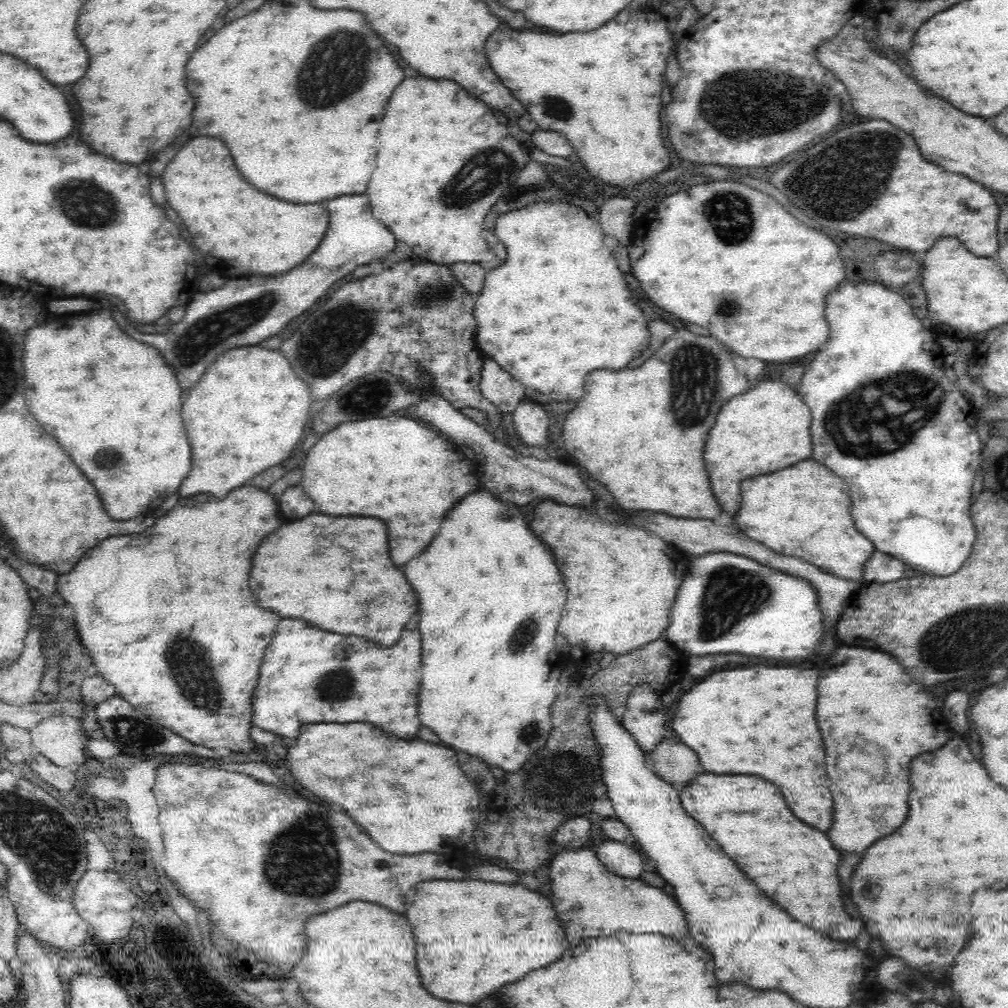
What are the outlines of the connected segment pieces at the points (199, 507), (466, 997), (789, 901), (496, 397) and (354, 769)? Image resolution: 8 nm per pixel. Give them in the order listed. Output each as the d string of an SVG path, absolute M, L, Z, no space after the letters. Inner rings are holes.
M242 486L242 488L236 488L234 492L230 492L228 498L224 498L224 500L218 500L214 496L208 496L208 494L190 496L188 504L182 504L182 502L176 504L172 508L170 516L162 516L162 520L158 520L158 524L154 524L154 528L146 528L146 532L140 532L134 536L108 538L102 544L98 544L96 548L92 548L90 552L86 552L86 556L82 556L82 560L75 565L72 572L58 573L55 582L57 591L66 604L70 604L74 609L75 626L77 626L82 642L86 645L86 652L92 656L98 670L97 674L102 675L112 687L116 688L117 694L126 700L131 707L145 714L146 717L156 720L164 728L178 732L188 742L206 748L222 747L232 750L232 752L250 752L252 750L252 740L250 740L252 704L250 704L250 696L252 696L252 690L254 690L256 680L258 680L258 668L260 668L264 650L274 636L274 628L276 628L280 616L274 612L262 610L258 606L256 596L252 596L252 590L248 584L248 574L250 574L250 560L252 560L254 552L258 550L258 544L270 532L274 532L278 528L280 528L278 502L274 500L274 496L270 496L268 492L264 492L260 488ZM182 570L186 570L186 574L188 574L188 586L184 586L184 582L182 582L182 578L184 578ZM214 606L220 606L220 616L216 616L212 612Z
M430 880L418 884L416 900L406 912L416 938L418 972L422 986L438 998L476 1004L492 990L522 980L526 972L538 970L556 962L570 945L552 900L535 891L526 890L522 883L486 884L482 880Z
M702 774L679 791L682 807L694 820L697 820L706 832L722 846L722 850L748 874L748 878L766 892L768 898L776 900L792 918L812 926L834 940L854 940L862 930L862 924L852 920L844 910L840 880L838 880L838 858L840 854L832 848L824 832L810 828L798 820L784 802L782 792L770 782L758 776L720 776L720 774Z
M484 353L481 356L484 357L484 362L479 387L483 397L501 413L514 412L520 401L526 399L524 386L508 372L504 372L498 364L494 364L494 359L490 356Z
M304 724L296 744L288 750L286 762L302 786L318 798L334 802L346 810L352 820L358 822L364 832L390 854L444 854L470 842L478 826L480 796L460 770L458 758L448 748L426 744L422 740L394 740L372 724Z

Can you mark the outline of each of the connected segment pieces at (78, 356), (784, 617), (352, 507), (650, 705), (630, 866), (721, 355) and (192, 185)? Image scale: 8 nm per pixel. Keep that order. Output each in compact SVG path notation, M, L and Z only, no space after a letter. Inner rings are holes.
M90 310L88 316L82 316L82 318L70 318L62 324L60 324L60 320L54 320L44 326L30 328L30 332L26 332L26 340L24 340L24 372L26 372L26 408L28 408L28 412L40 422L40 426L48 434L52 434L64 446L64 450L72 456L76 466L90 478L90 482L96 486L96 490L102 498L106 512L114 520L130 520L140 512L148 512L150 508L160 506L166 500L166 496L174 494L178 490L178 486L182 484L182 480L188 476L190 444L188 444L188 436L186 436L186 430L184 430L182 418L180 418L182 390L174 376L174 370L166 364L166 360L162 360L162 356L158 356L158 352L154 352L154 348L124 334L120 330L120 326L112 320L110 310Z
M726 550L718 552L708 552L700 558L694 558L692 562L688 562L688 572L682 578L682 582L678 588L677 595L675 596L674 604L672 604L669 614L670 624L664 631L666 639L672 645L674 651L679 651L681 654L690 654L690 656L706 656L706 654L730 654L730 652L738 652L738 654L746 654L746 656L760 656L760 658L808 658L812 652L820 652L830 654L838 648L838 640L834 640L836 636L835 626L827 628L823 621L822 611L819 609L819 596L815 588L806 582L804 578L794 578L794 576L782 576L780 572L766 568L759 562L742 556L741 554L734 554Z
M386 416L358 422L344 422L324 434L308 452L308 462L302 476L302 488L308 490L322 514L330 516L374 516L386 522L390 538L390 556L396 566L418 556L434 538L446 512L466 494L478 488L478 478L470 460L458 447L450 448L444 436L420 426L410 418Z
M635 686L626 704L624 718L620 722L638 743L638 747L650 756L664 739L666 732L666 708L660 696L649 686Z
M605 839L602 844L595 845L595 853L608 871L619 877L636 880L642 874L643 858L640 852L625 843Z
M678 330L678 334L668 338L664 342L664 346L676 346L676 344L682 350L662 348L658 352L658 356L664 356L664 358L650 358L646 364L638 364L638 368L622 368L618 372L596 370L596 372L588 374L586 384L584 384L586 396L578 402L576 410L572 410L568 414L562 440L564 440L566 450L592 474L592 478L596 478L600 484L604 484L608 488L608 492L616 498L616 502L622 508L652 510L652 512L662 510L664 514L674 516L674 518L714 520L716 516L722 514L722 508L714 500L708 472L706 472L704 460L702 460L706 436L708 436L710 428L714 426L720 408L736 394L748 392L750 386L748 386L744 374L740 374L736 370L732 354L724 352L716 340L696 336L688 330ZM686 350L688 350L688 354L692 354L688 360L692 360L696 364L694 378L692 380L688 378L688 384L694 384L692 396L688 396L688 398L686 398L686 376L688 374L686 374L686 370L682 372L680 362L676 362L674 358L668 356L668 352L682 354ZM674 384L678 384L682 388L676 404L672 404ZM686 412L696 412L692 426L678 424L678 420L686 418Z
M216 138L190 140L168 164L162 174L162 182L166 188L166 198L188 226L194 246L202 252L208 268L216 270L220 276L246 276L248 270L250 274L260 276L290 272L290 268L298 268L298 264L302 264L302 260L306 260L306 256L318 248L329 225L330 215L325 205L286 204L278 198L258 192L256 188L250 188L250 184L246 184L246 180L242 180L240 172L236 170L226 144Z

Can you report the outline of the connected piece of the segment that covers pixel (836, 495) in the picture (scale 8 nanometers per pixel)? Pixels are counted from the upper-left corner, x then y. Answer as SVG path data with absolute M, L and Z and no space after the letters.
M806 460L790 468L784 468L780 472L754 476L742 482L740 496L742 496L742 506L734 522L748 538L762 542L774 552L780 552L786 556L798 556L838 578L864 583L862 568L864 568L864 562L872 556L874 546L858 530L854 530L852 518L850 518L850 496L844 492L844 480L838 478L834 472L830 472L826 466L818 464L816 460Z

